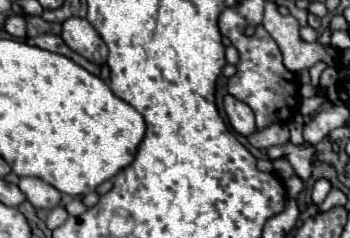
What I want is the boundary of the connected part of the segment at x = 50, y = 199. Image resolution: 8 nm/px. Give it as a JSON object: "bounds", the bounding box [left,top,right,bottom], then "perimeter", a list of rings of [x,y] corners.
{"bounds":[18,177,62,209],"perimeter":[[[20,177],[18,187],[26,195],[26,199],[36,207],[36,209],[54,209],[60,203],[62,193],[48,185],[46,181],[38,177]]]}

